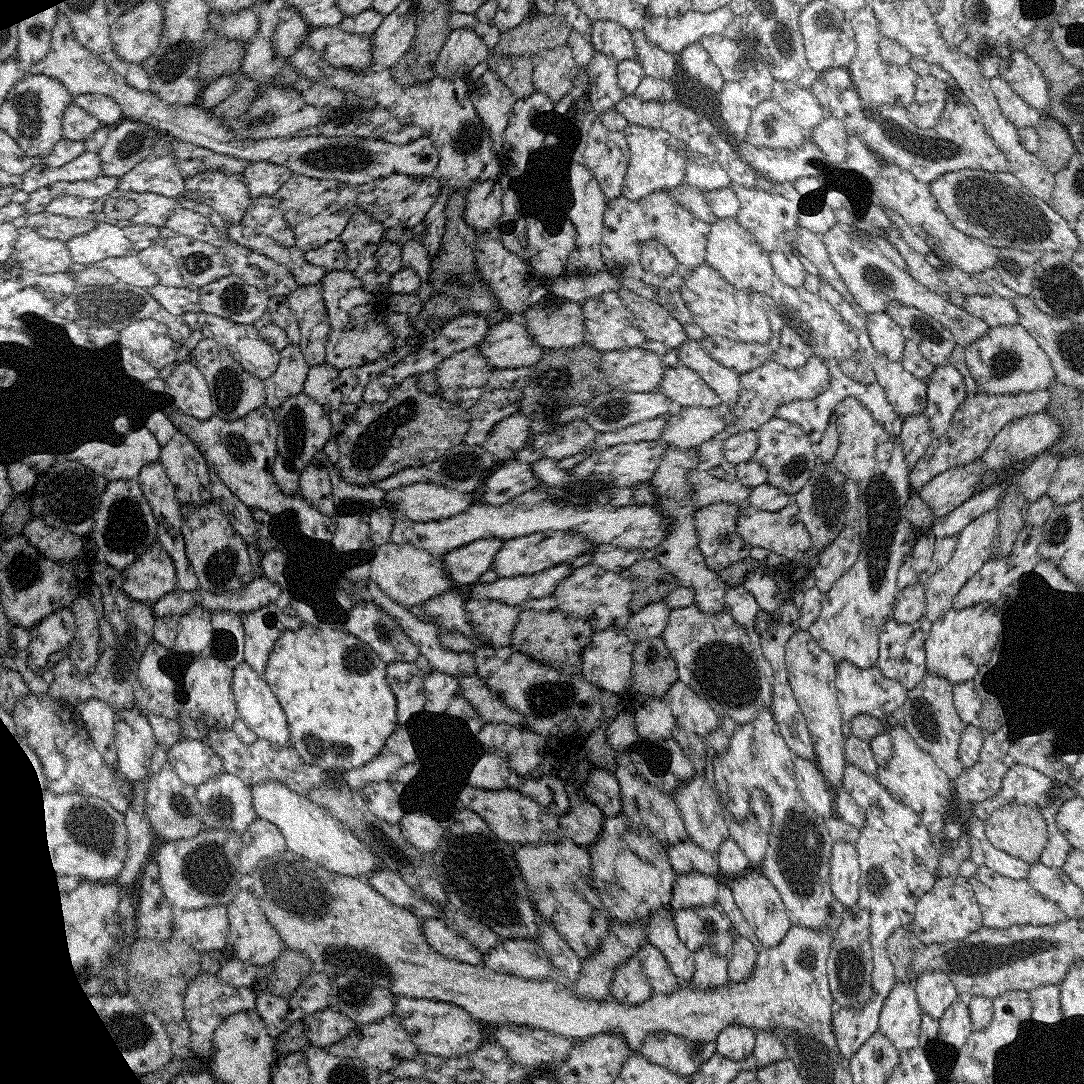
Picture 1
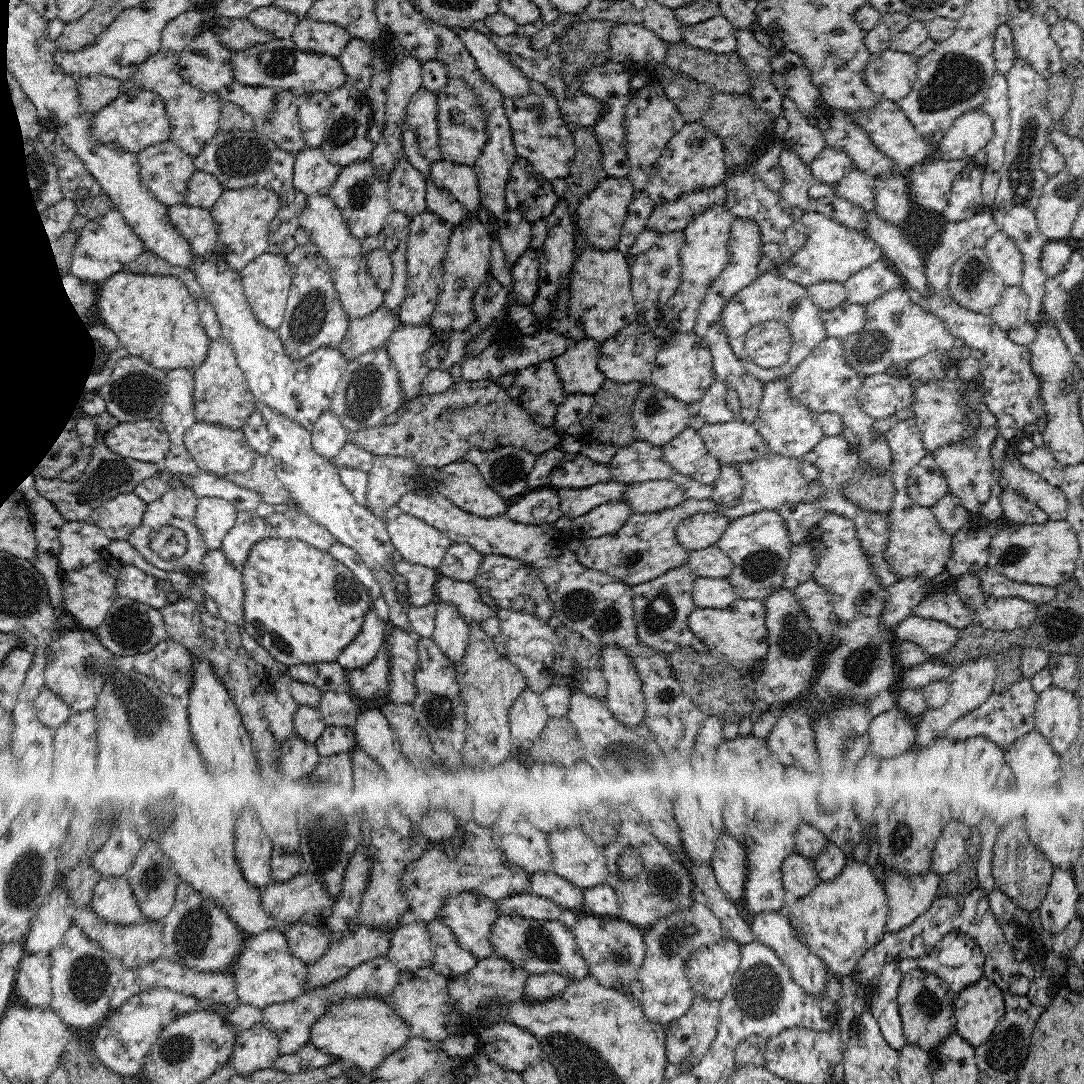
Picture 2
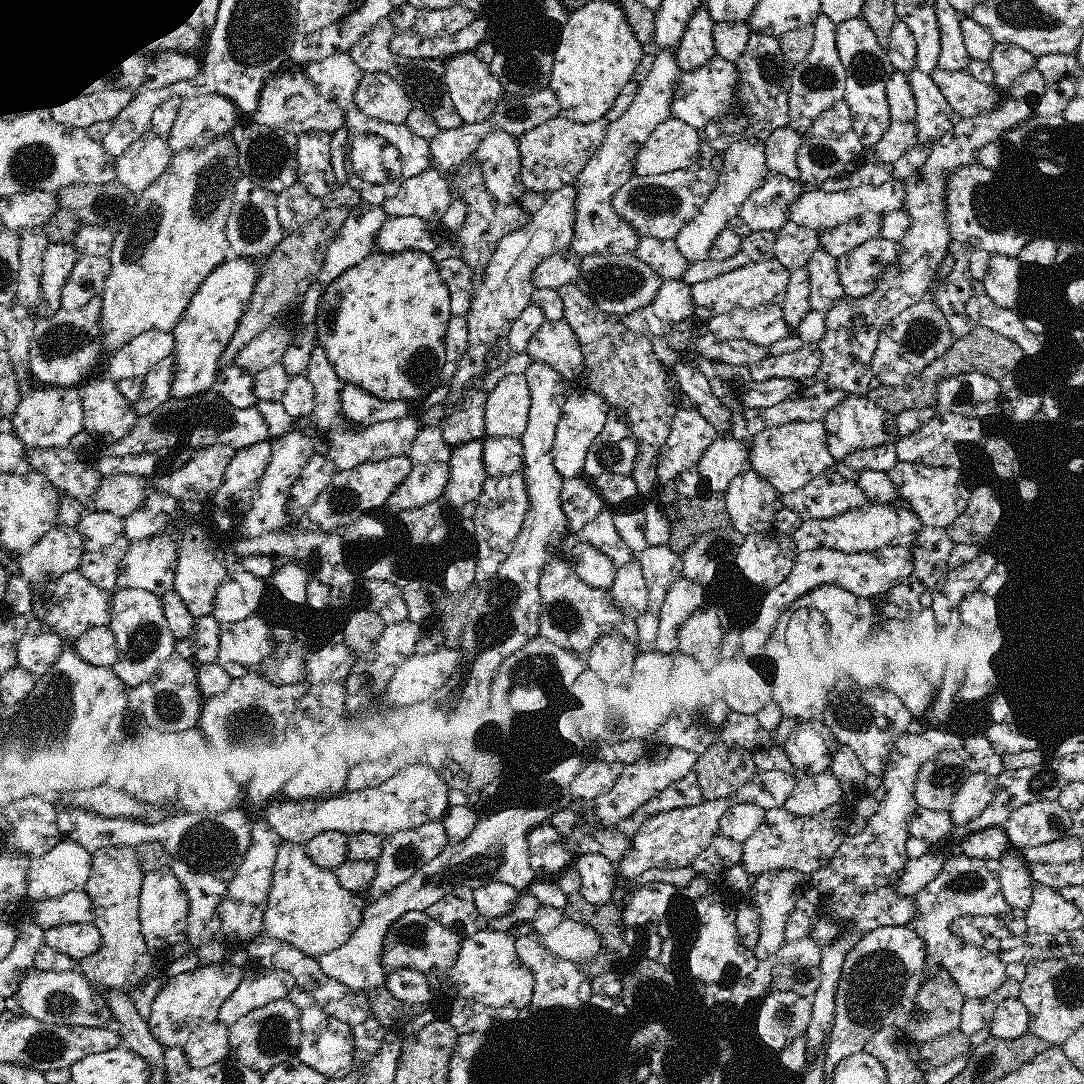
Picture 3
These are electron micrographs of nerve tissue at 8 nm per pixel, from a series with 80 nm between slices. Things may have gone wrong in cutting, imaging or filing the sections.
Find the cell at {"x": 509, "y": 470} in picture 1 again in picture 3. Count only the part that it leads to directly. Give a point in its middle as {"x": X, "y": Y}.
{"x": 580, "y": 504}

